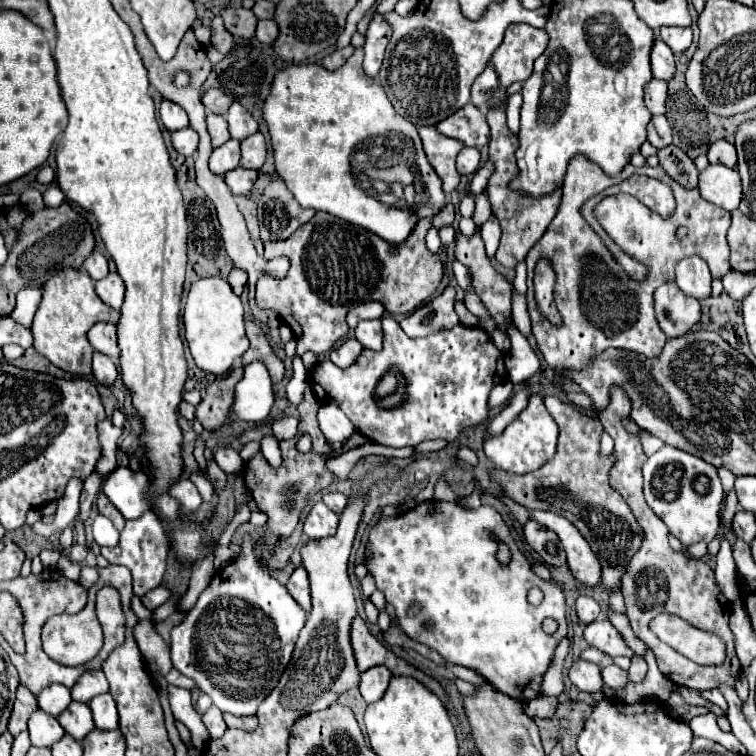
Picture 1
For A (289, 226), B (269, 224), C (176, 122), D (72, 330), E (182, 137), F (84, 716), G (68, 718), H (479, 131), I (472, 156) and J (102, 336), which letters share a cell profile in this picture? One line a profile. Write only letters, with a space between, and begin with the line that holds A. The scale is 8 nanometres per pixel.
A B
C
D
E
F G
H
I
J

